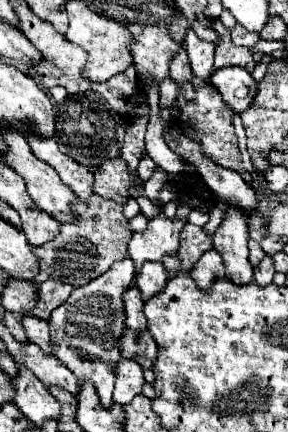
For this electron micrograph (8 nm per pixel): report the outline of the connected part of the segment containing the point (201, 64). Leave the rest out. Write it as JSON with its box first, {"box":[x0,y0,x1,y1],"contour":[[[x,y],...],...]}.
{"box":[186,29,214,81],"contour":[[[192,29],[186,33],[186,49],[192,63],[192,73],[208,81],[210,71],[214,71],[214,43],[200,39]]]}

